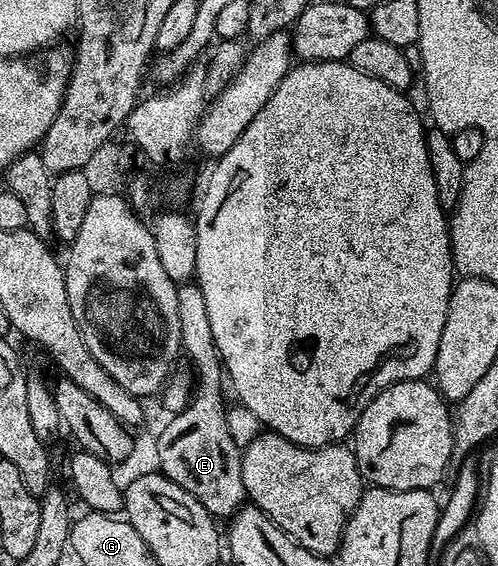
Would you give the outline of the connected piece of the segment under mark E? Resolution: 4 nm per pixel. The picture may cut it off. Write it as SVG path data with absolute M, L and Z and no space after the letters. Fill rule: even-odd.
M177 285L178 294L178 318L182 320L182 340L180 345L183 353L188 354L196 374L200 377L200 387L195 387L194 393L188 401L188 406L180 413L173 413L165 424L164 431L155 439L158 444L160 459L159 473L165 474L178 488L186 488L202 508L217 520L231 519L232 515L245 505L246 495L242 484L242 453L241 447L234 444L234 436L230 436L230 428L226 428L226 401L224 402L224 390L220 385L225 385L226 371L220 361L220 353L214 344L214 332L210 332L210 315L206 313L206 299L203 298L199 285Z

